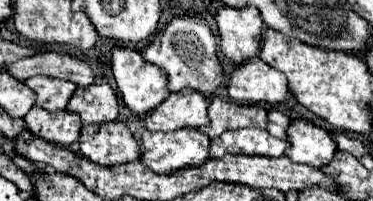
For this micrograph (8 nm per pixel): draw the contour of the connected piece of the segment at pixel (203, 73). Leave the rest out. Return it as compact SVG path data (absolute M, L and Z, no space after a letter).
M177 17L163 33L157 33L149 47L143 51L143 59L161 67L167 73L169 91L181 91L185 87L199 93L215 91L223 81L223 67L217 59L217 39L209 25L199 17Z

